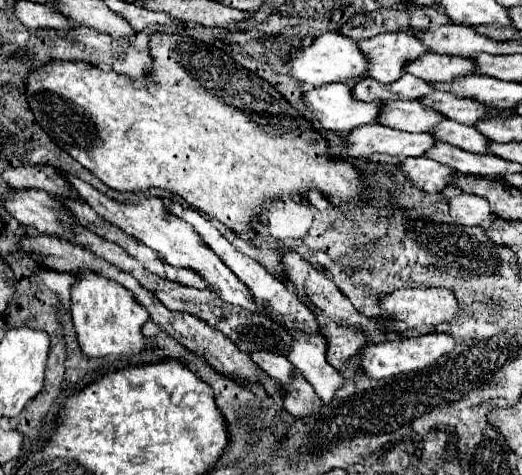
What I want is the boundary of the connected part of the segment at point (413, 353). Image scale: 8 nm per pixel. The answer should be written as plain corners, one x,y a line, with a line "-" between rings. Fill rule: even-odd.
432,332
426,336
416,336
416,338
404,338
404,340
384,340
380,344
366,344
362,348
360,356
358,356
360,358
358,366
362,368
362,372
368,378
374,378
374,380
390,378
390,376
398,376
404,372
426,368
430,362
448,354
454,346
456,346
456,340
452,340
452,336
440,334
440,332

